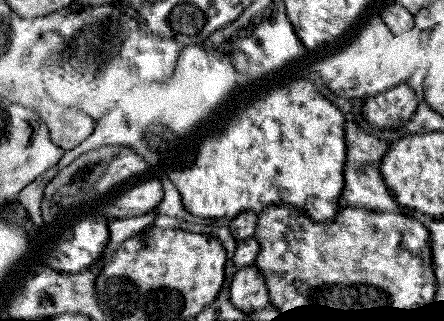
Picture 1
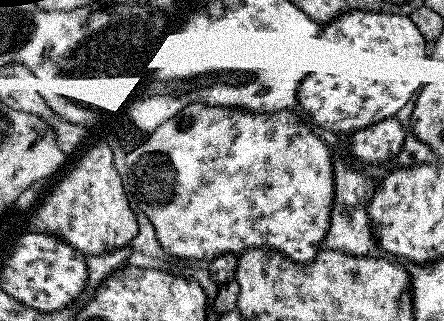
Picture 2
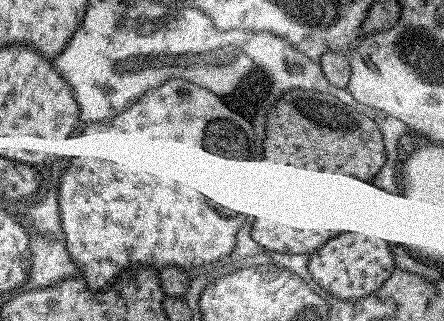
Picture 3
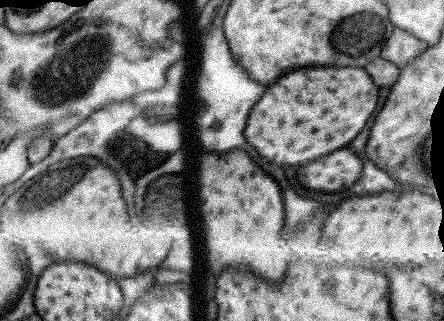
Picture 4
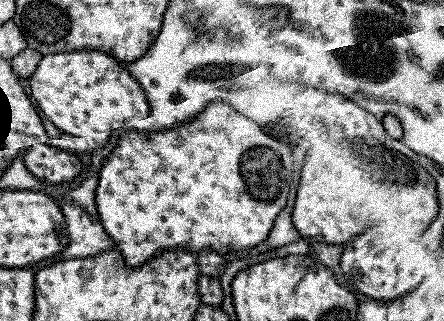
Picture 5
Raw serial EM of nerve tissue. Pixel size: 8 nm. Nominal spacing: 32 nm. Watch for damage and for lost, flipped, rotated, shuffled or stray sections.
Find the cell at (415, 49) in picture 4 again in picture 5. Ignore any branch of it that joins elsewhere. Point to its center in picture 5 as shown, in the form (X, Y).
(6, 41)

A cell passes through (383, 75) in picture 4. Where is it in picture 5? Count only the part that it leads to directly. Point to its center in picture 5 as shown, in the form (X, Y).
(24, 65)

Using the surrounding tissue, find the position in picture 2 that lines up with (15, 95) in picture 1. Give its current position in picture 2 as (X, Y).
(18, 105)

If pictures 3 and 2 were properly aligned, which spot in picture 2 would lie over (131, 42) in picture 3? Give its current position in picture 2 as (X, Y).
(231, 21)

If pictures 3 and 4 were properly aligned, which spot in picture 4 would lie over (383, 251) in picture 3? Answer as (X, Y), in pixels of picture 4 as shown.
(44, 291)

